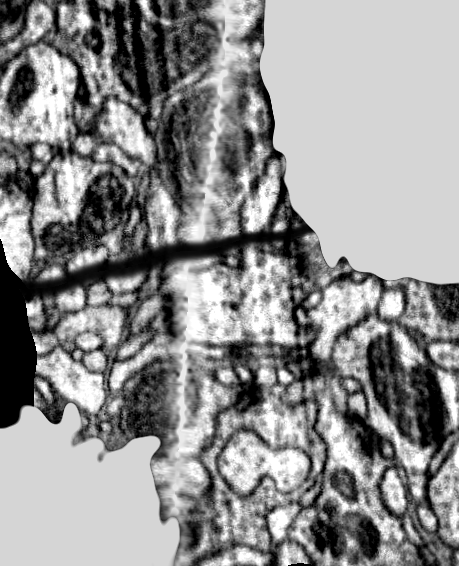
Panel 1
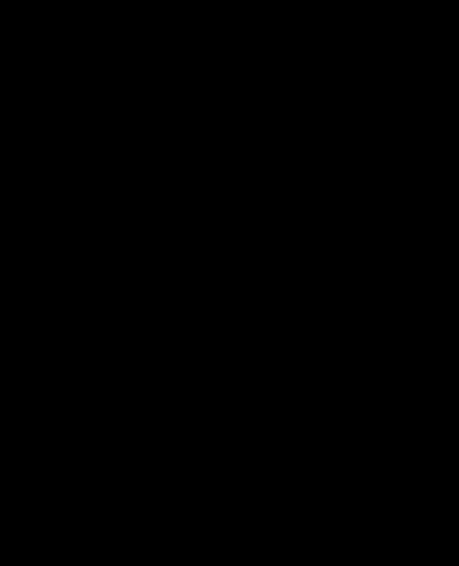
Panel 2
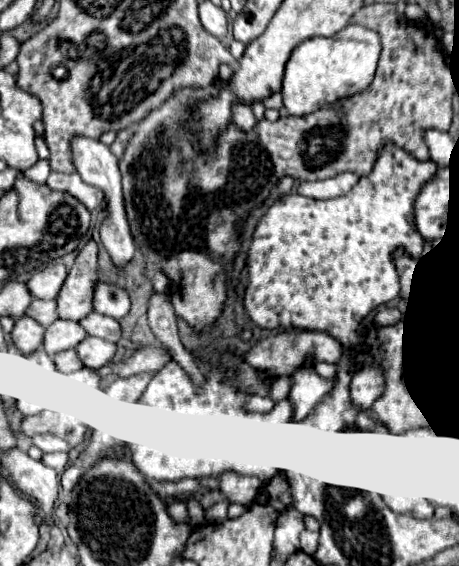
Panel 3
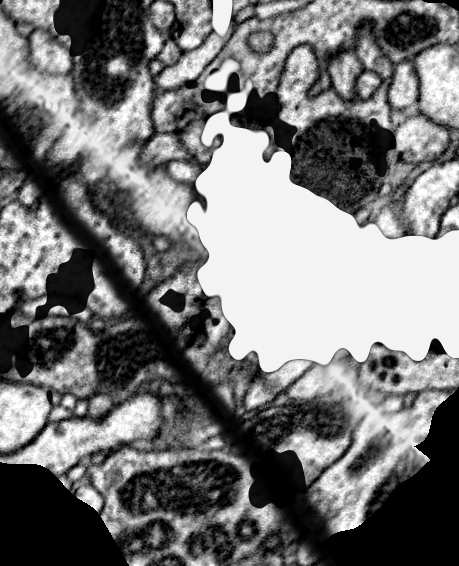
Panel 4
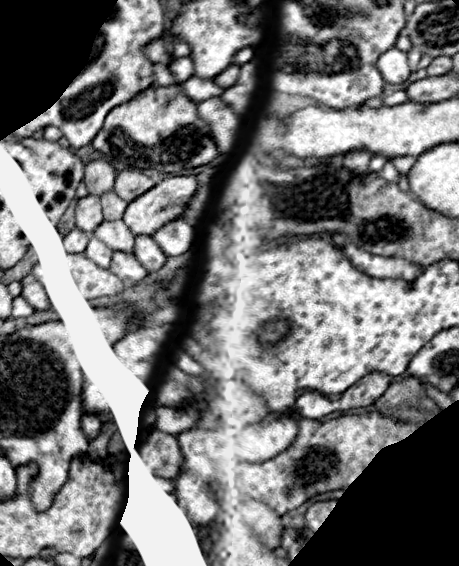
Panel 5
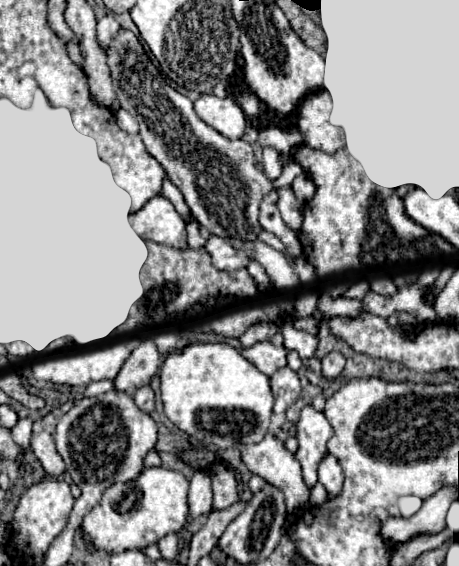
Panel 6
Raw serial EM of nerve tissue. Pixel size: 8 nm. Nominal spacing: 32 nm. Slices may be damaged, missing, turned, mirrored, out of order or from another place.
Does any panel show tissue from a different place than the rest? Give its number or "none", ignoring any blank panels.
6

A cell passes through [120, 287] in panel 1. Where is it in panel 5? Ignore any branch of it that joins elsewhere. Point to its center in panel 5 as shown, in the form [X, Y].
[125, 266]

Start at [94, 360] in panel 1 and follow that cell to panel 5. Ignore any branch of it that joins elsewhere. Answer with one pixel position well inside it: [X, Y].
[20, 309]

